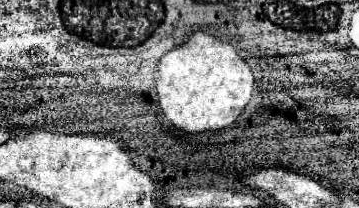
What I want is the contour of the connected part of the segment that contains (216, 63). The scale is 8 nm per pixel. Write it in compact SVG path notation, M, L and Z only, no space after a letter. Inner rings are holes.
M201 30L155 64L156 80L159 108L167 120L183 132L205 132L231 126L251 100L255 82L251 68L237 56L229 42L221 42Z

